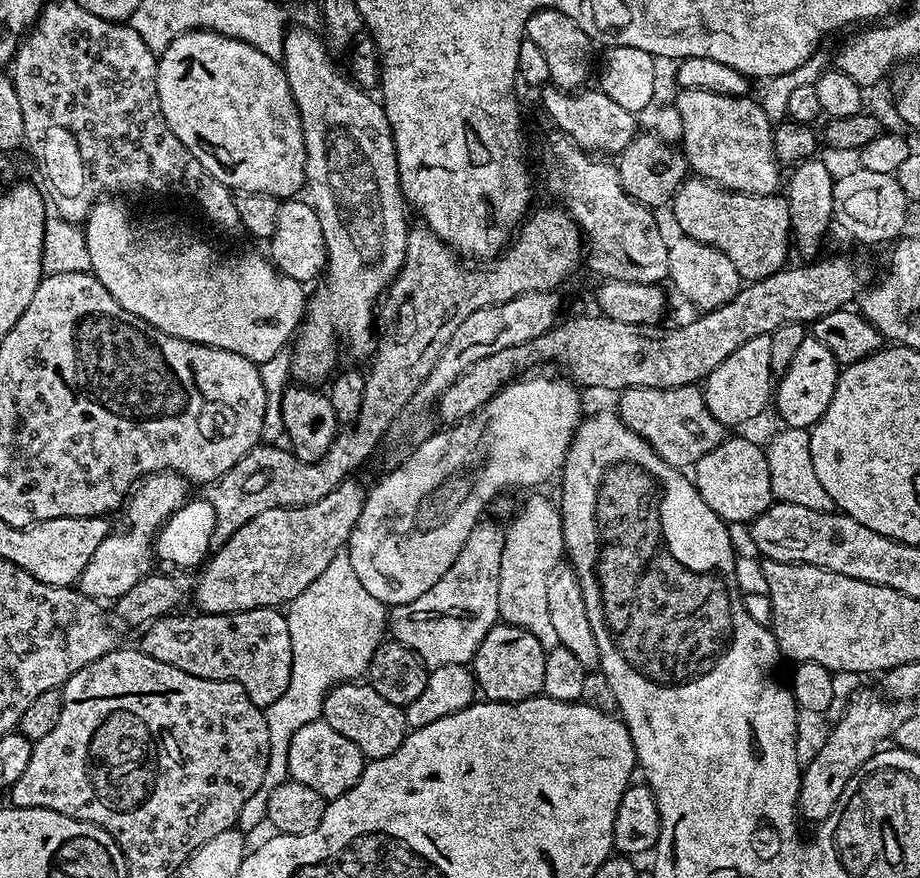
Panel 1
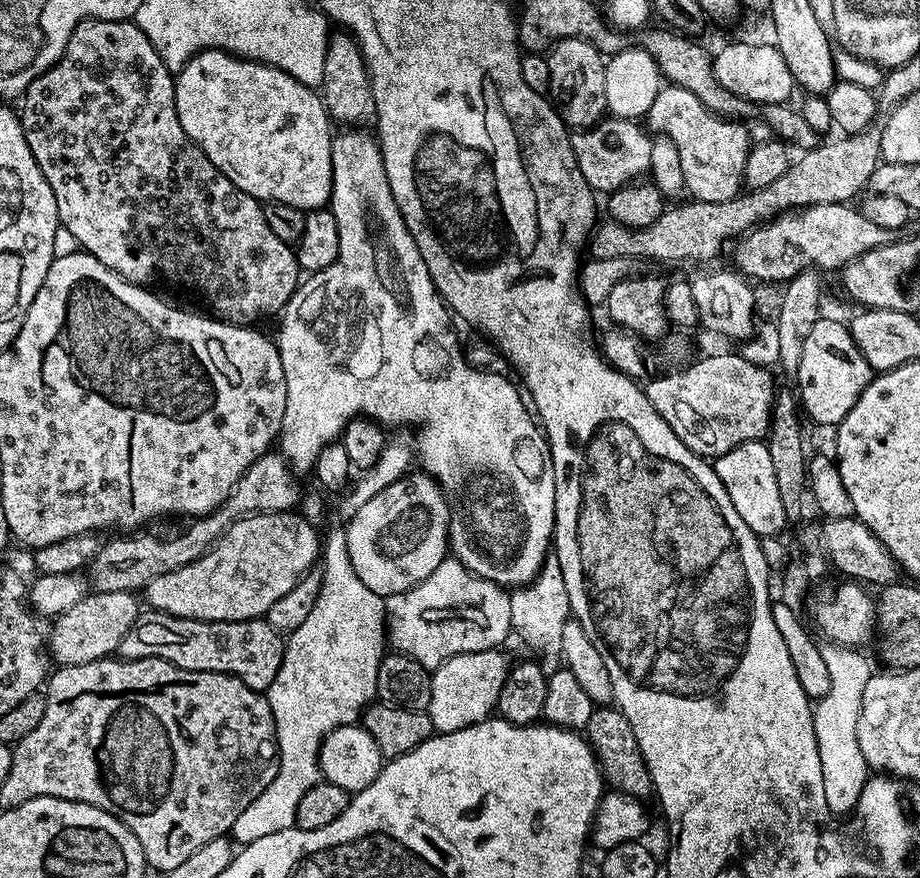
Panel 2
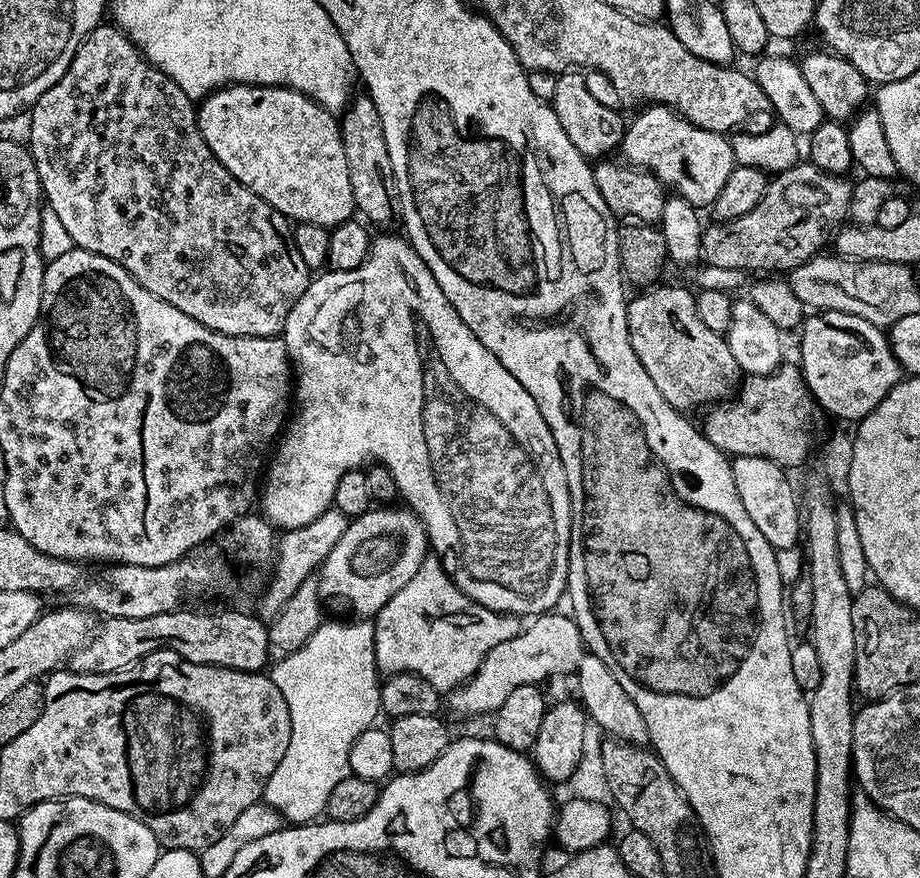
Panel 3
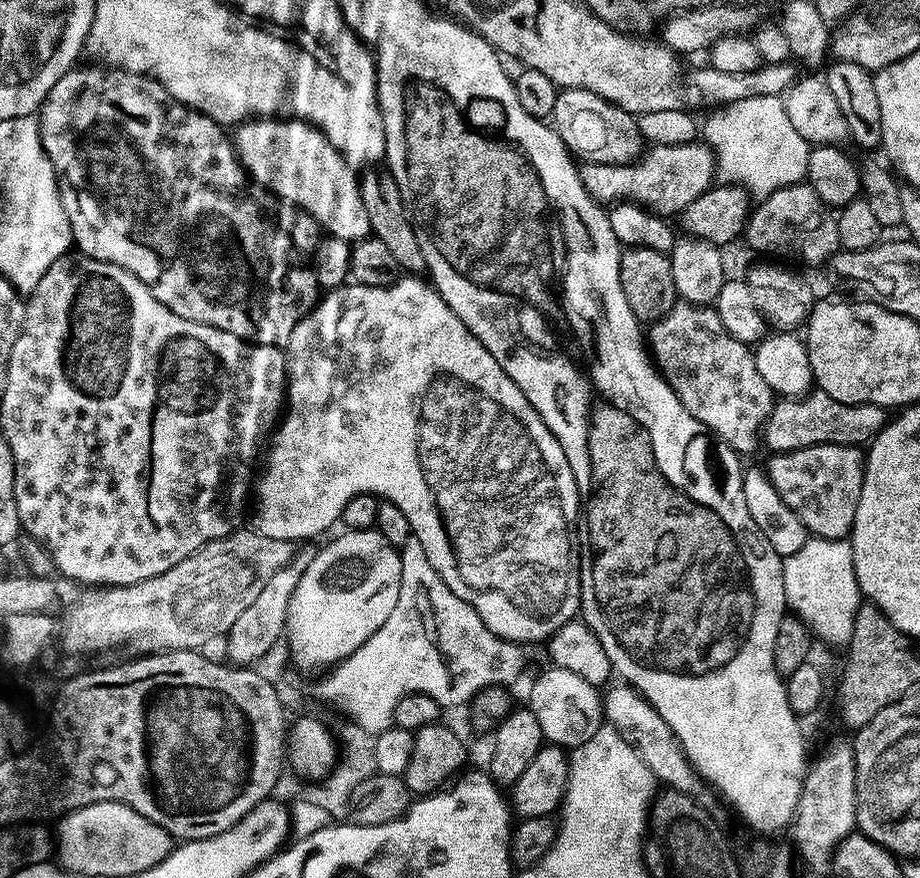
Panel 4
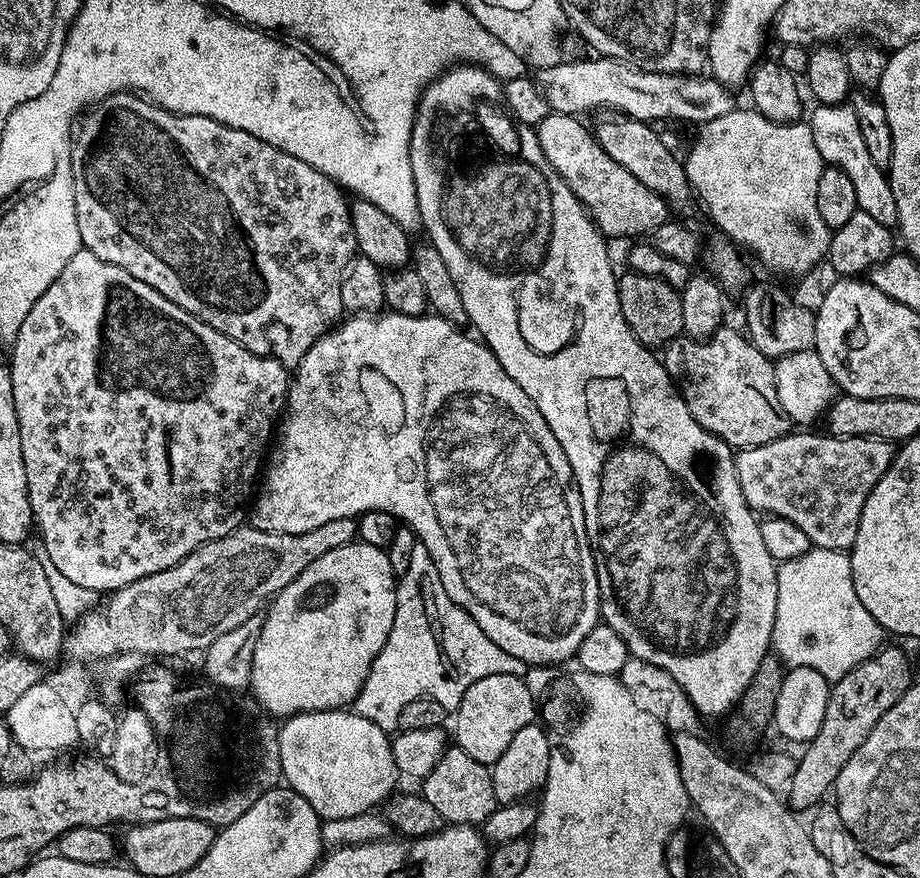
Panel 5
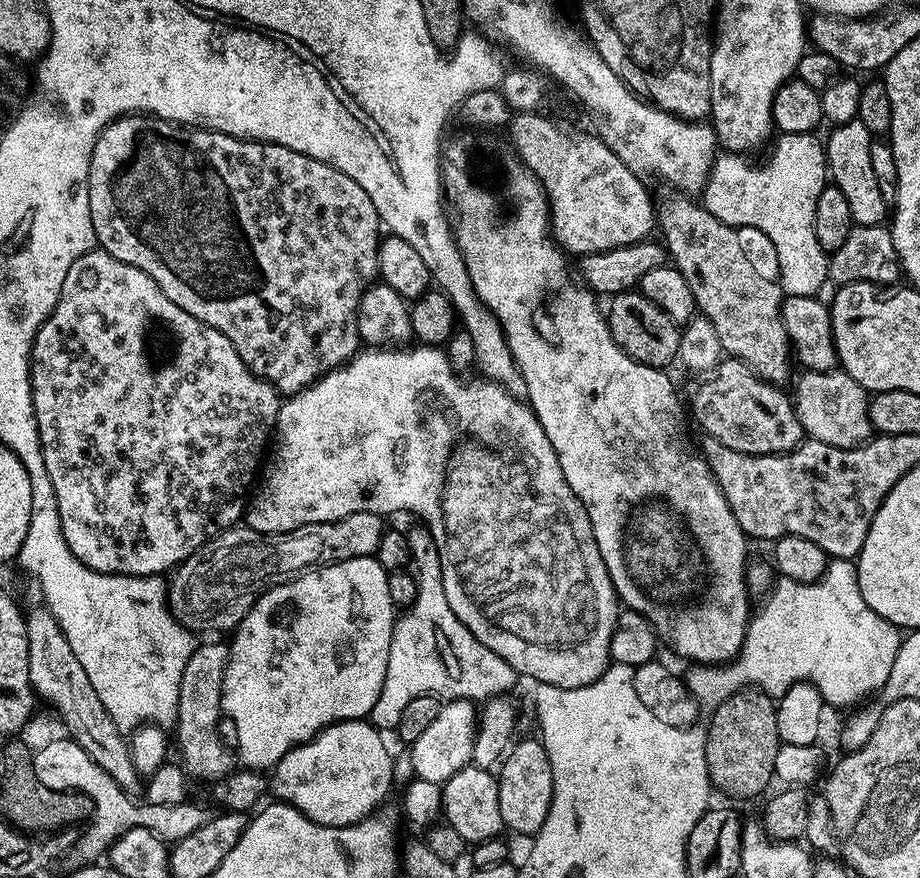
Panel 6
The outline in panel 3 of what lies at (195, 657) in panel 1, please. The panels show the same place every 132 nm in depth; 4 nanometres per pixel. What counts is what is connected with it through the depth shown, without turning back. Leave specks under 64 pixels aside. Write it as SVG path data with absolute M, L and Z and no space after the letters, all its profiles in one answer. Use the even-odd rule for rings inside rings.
M184 611L154 614L154 618L107 617L99 625L96 637L72 655L71 671L114 674L123 668L131 668L161 648L177 652L183 660L195 664L209 664L243 672L265 671L270 653L269 625L259 615L252 612L252 616L248 612L220 612L217 616L203 616L200 612Z

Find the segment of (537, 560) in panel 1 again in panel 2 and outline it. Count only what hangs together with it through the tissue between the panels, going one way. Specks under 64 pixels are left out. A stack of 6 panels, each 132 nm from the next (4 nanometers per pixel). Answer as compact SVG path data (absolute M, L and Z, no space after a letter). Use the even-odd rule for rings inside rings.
M555 558L545 561L540 569L539 575L523 588L515 589L511 594L510 616L513 631L520 634L523 640L537 653L539 665L545 675L552 675L562 666L562 627L568 624L571 617L571 608L569 606L569 594L566 591L566 582L562 576L561 566Z

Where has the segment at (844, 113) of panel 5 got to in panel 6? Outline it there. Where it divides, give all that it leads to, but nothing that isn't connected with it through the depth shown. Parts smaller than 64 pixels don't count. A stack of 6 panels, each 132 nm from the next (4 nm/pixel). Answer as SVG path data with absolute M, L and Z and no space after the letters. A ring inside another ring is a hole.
M859 118L835 125L831 131L828 140L826 136L831 183L846 194L846 202L850 202L850 214L856 224L884 224L890 204L882 198L882 190L878 190L878 178L874 178L874 166L870 163L870 146L874 142L872 133L866 130Z

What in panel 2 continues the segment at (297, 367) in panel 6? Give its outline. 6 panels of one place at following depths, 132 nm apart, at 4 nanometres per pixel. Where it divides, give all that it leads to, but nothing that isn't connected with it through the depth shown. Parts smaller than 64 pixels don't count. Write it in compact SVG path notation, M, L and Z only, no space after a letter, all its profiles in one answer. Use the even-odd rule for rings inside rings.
M93 18L83 20L74 34L70 34L70 42L66 42L66 50L60 61L52 68L47 68L41 76L34 78L22 97L24 109L19 109L20 125L24 127L26 142L46 178L50 182L50 190L54 190L54 202L58 202L58 214L63 228L74 234L77 245L83 251L89 252L102 266L114 270L131 284L141 286L151 285L151 280L161 272L168 280L177 280L188 288L193 288L221 320L229 322L256 322L259 316L272 316L283 313L284 308L302 280L302 269L296 260L293 245L282 242L282 238L274 235L270 225L266 222L266 214L261 201L255 200L250 194L238 190L226 174L222 174L206 158L206 154L182 130L182 122L178 122L176 113L176 82L173 73L168 71L160 52L146 38L146 34L131 19L106 20Z

